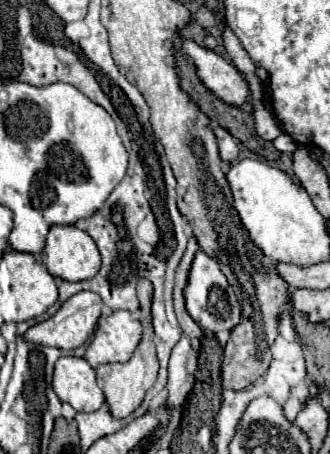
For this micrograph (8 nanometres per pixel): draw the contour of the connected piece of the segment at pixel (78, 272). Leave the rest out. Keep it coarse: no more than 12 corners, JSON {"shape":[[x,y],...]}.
{"shape":[[52,226],[42,264],[80,282],[98,274],[100,252],[84,230]]}

